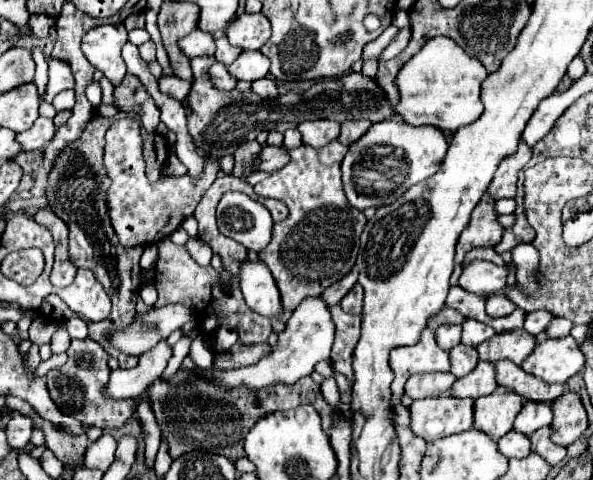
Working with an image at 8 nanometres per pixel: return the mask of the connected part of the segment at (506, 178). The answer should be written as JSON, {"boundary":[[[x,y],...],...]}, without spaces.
{"boundary":[[[520,140],[518,148],[514,154],[502,158],[498,164],[496,176],[488,188],[488,192],[498,200],[498,198],[516,198],[516,182],[518,182],[518,172],[530,162],[532,158],[532,148],[526,146],[524,140]]]}

